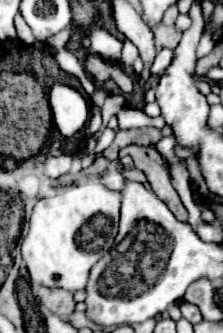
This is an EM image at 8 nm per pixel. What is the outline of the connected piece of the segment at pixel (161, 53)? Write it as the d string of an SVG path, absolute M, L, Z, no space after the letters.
M169 48L157 50L157 56L155 56L155 60L153 60L151 68L149 68L151 74L159 74L161 70L165 70L169 66L169 62L171 62L171 56L173 56L173 52Z

